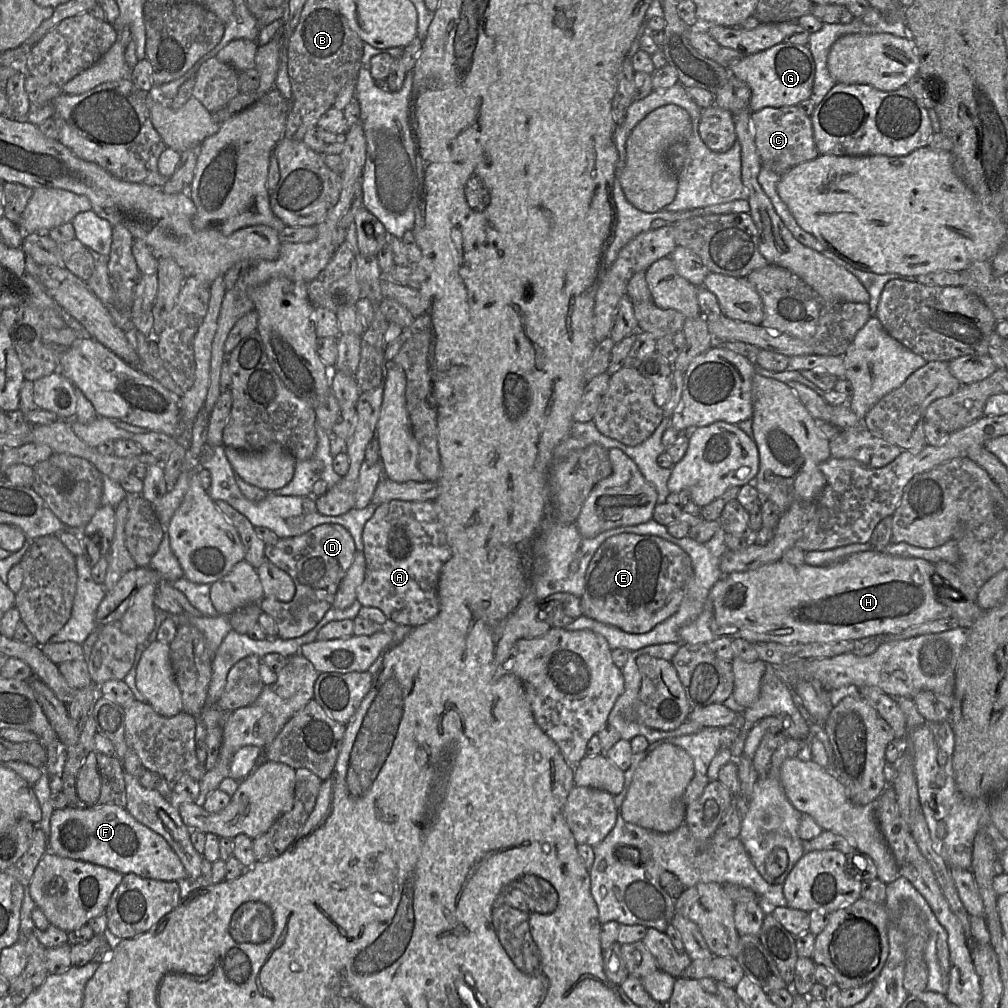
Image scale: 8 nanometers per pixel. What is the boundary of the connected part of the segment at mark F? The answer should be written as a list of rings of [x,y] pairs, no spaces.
[[[114,804],[94,805],[85,809],[71,806],[55,809],[50,819],[47,853],[101,865],[123,875],[134,873],[143,878],[177,881],[178,883],[184,883],[188,880],[181,860],[167,841],[158,833],[139,823],[125,808]]]

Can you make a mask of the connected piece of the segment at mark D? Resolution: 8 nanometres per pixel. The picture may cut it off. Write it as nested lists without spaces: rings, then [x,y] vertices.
[[[335,523],[320,524],[299,536],[280,538],[277,543],[266,545],[266,558],[285,571],[296,588],[294,597],[288,602],[271,597],[263,597],[259,602],[262,611],[275,620],[279,638],[297,638],[316,626],[332,607],[339,584],[353,561],[355,551],[355,542],[349,531]]]

